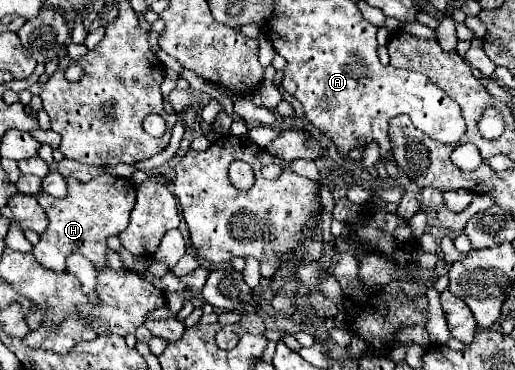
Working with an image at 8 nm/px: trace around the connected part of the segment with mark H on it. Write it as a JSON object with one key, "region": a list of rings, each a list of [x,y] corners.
{"region":[[[98,175],[88,183],[78,183],[68,179],[68,195],[64,199],[56,199],[48,193],[38,195],[38,203],[48,215],[48,229],[40,235],[40,241],[34,245],[32,253],[36,261],[50,271],[62,273],[66,271],[66,257],[70,253],[82,253],[92,259],[96,269],[108,267],[108,237],[118,235],[128,227],[130,213],[136,203],[136,185],[124,177]]]}

